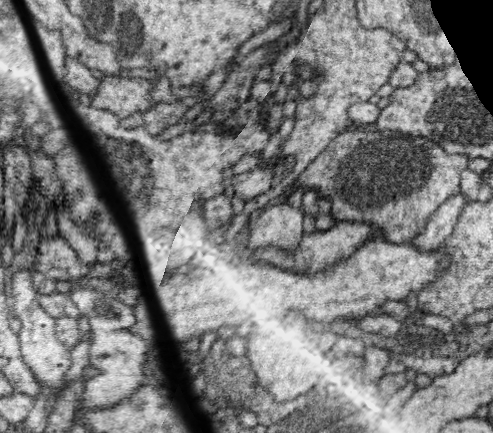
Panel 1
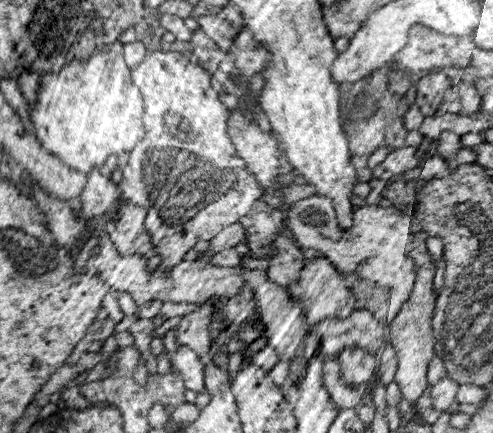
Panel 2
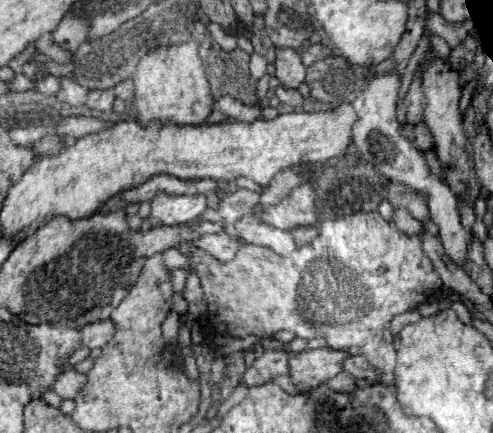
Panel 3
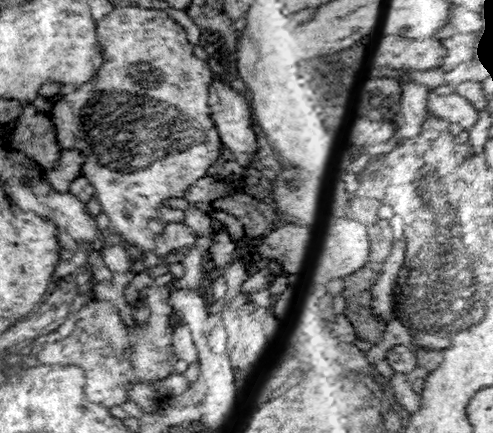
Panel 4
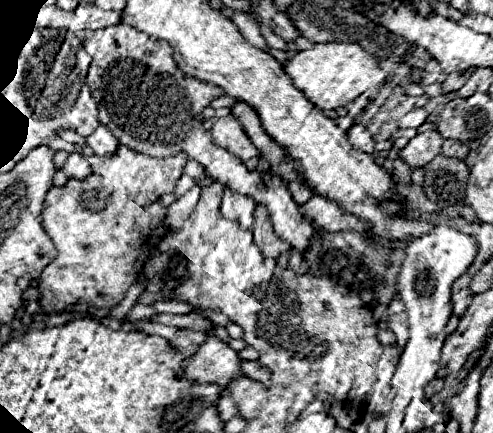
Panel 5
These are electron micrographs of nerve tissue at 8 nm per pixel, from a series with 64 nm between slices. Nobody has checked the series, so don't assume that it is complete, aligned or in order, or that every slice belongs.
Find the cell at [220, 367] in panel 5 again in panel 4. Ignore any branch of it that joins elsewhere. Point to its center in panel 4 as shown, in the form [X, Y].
[32, 134]

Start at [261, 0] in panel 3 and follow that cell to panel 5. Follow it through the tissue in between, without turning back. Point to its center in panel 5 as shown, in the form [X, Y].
[478, 82]

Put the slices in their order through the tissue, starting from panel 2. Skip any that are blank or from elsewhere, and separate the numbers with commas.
2, 4, 1, 3, 5

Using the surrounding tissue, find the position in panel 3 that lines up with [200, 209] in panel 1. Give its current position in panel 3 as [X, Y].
[263, 235]

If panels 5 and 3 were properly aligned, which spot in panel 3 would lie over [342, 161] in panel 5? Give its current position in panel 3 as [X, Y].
[257, 142]

